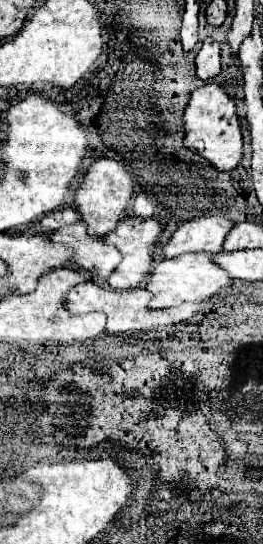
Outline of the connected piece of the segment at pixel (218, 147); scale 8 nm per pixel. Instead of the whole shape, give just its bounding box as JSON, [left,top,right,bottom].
[184,81,244,171]

